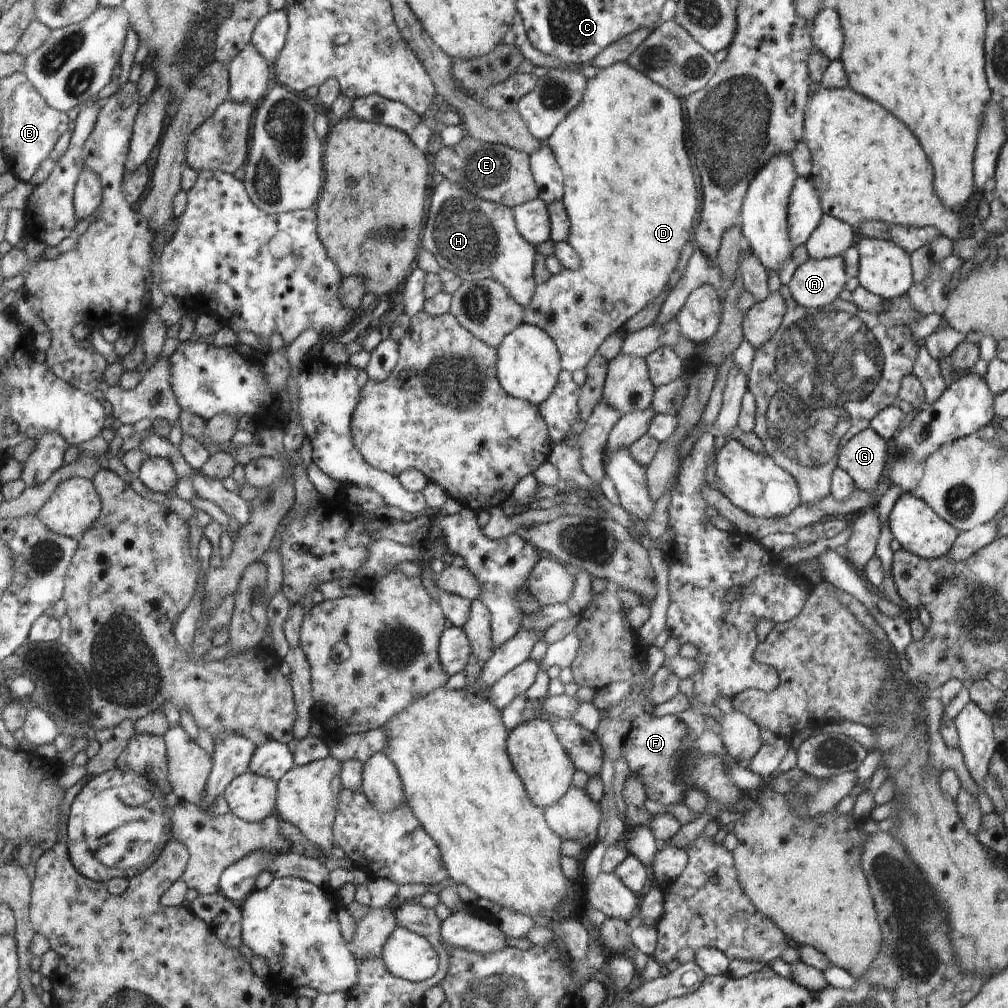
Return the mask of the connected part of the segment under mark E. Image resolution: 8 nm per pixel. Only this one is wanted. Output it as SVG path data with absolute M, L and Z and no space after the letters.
M460 124L460 128L465 132L464 138L452 147L444 146L433 156L434 170L438 170L450 184L459 184L464 190L482 200L504 204L507 207L514 208L539 198L529 155L506 145L476 140L466 133L464 124Z

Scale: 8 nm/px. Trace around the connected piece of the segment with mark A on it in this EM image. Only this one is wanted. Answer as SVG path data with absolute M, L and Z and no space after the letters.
M840 255L822 260L809 258L797 266L788 286L800 306L824 308L840 296L846 275Z

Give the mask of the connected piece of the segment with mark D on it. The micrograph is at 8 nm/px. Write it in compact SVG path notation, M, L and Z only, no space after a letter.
M616 62L590 78L583 93L583 100L579 102L576 109L571 110L563 122L560 122L555 132L551 134L551 138L545 142L554 153L556 164L563 172L561 201L565 206L570 224L572 224L567 243L580 256L580 268L578 270L564 269L559 274L550 275L546 282L536 285L532 302L523 308L523 322L540 327L555 339L556 346L562 355L564 370L572 373L574 370L586 368L592 357L598 354L598 348L606 337L618 331L629 318L638 314L640 310L644 310L668 286L668 274L674 272L678 264L676 258L680 258L680 252L692 234L694 218L698 210L698 202L696 202L698 196L696 196L696 186L694 186L688 154L684 148L684 120L682 120L680 102L676 100L676 95L672 91L666 90L659 83L648 78L648 75L642 74L626 62Z

